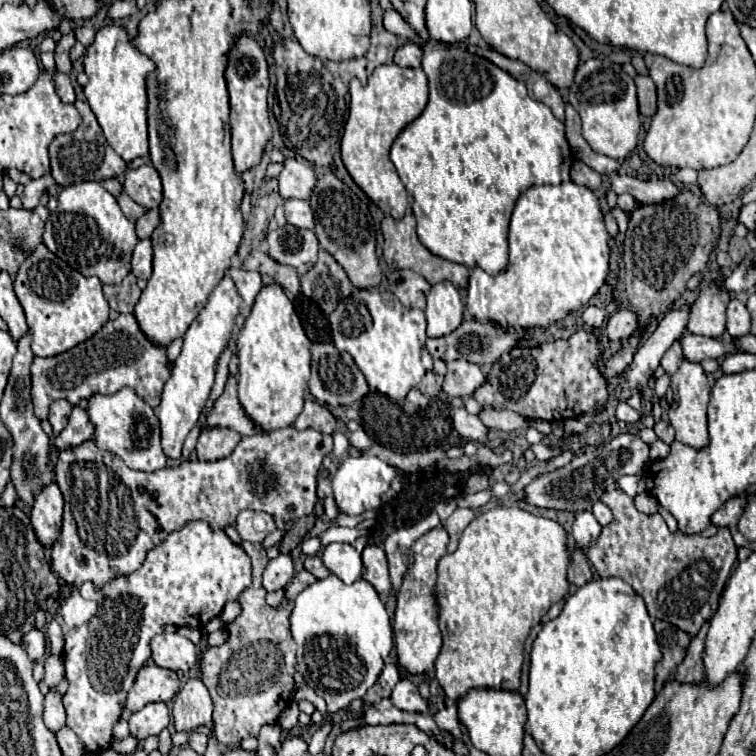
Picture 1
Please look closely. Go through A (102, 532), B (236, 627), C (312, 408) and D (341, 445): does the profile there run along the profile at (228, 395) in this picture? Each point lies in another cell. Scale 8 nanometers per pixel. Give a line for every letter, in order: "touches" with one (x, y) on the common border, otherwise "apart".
A: touches (252, 435)
B: apart
C: apart
D: apart

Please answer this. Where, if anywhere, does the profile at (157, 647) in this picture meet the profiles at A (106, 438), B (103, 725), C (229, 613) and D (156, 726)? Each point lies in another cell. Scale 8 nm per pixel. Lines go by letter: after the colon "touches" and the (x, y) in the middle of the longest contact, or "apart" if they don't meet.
A: apart
B: touches (149, 644)
C: apart
D: apart

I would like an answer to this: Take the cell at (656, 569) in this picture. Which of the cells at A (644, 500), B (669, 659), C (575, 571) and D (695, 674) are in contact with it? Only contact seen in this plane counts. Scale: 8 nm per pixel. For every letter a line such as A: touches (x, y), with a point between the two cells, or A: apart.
A: touches (642, 511)
B: touches (674, 625)
C: touches (589, 563)
D: touches (700, 627)

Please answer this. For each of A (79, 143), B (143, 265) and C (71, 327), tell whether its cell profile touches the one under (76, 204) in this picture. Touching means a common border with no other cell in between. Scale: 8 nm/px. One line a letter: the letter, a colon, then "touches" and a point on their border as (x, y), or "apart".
A: touches (80, 183)
B: touches (131, 256)
C: touches (70, 265)

